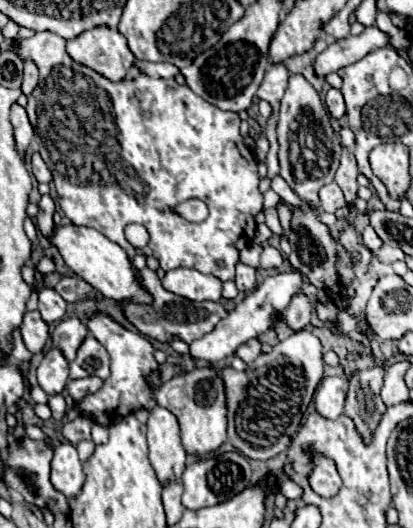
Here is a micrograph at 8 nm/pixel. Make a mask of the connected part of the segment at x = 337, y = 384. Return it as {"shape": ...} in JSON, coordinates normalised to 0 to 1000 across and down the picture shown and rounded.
{"shape":[[[780,716],[760,742],[765,780],[794,795],[814,795],[833,777],[833,750],[843,739],[843,716]]]}

